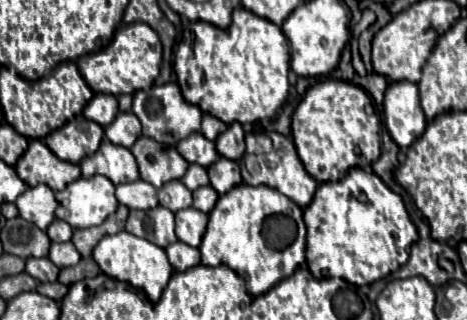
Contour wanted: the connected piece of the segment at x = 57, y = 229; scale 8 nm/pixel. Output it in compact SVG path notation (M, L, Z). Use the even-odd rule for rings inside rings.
M53 220L51 226L47 228L47 234L53 242L67 242L71 240L71 234L73 234L73 228L65 222L65 220Z

